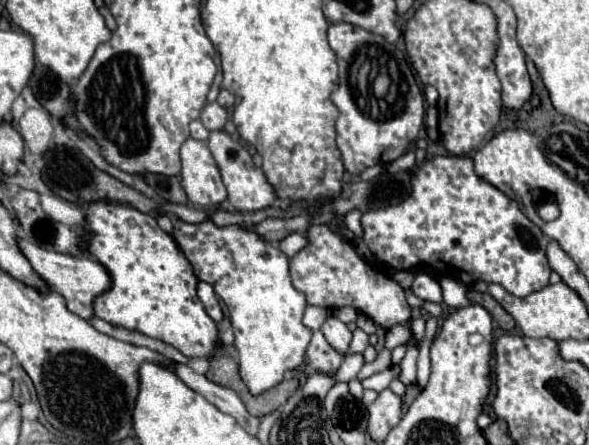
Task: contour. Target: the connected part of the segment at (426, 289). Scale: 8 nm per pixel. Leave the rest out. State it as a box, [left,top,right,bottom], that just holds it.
[411,274,443,302]

